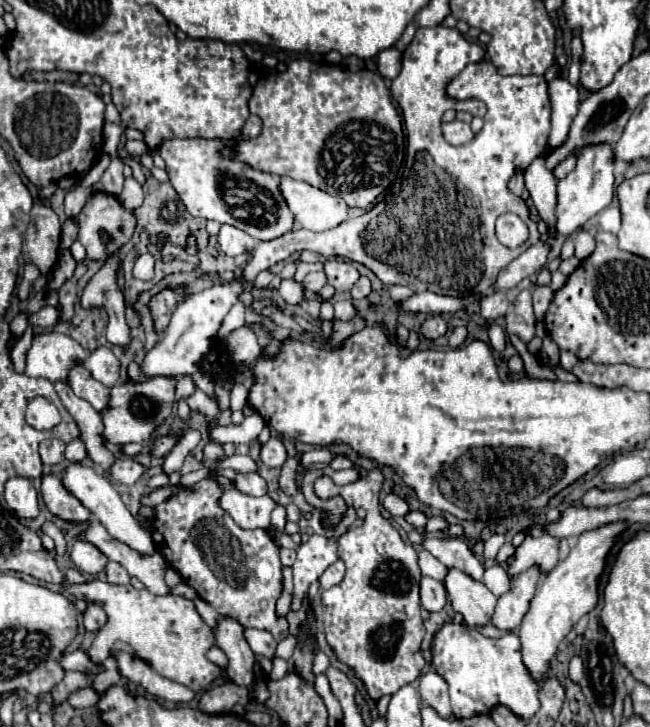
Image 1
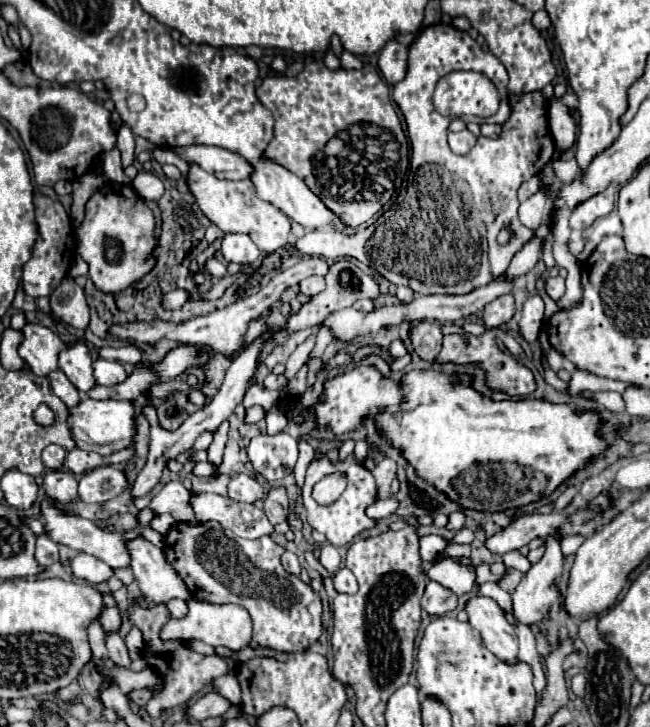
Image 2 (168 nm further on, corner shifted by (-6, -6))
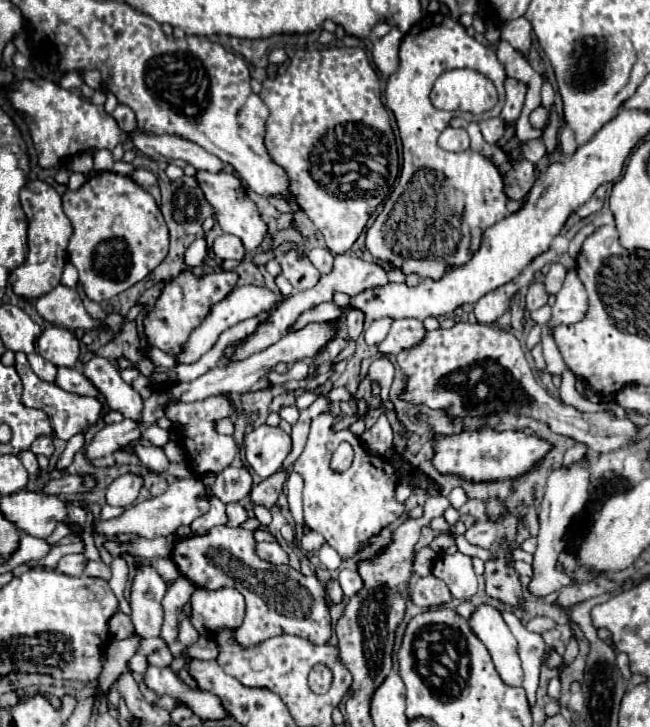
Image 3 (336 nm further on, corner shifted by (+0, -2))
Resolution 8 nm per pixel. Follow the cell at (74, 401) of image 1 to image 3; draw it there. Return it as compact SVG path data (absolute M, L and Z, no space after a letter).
M31 352L27 354L27 360L31 364L31 370L41 378L41 380L47 380L47 382L55 382L55 374L57 374L57 368L45 360L43 356L39 356L37 352Z

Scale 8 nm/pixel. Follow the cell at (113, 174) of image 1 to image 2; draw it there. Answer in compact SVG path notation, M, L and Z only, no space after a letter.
M125 124L117 132L117 148L121 150L123 168L131 166L135 160L135 138L133 138L133 132Z

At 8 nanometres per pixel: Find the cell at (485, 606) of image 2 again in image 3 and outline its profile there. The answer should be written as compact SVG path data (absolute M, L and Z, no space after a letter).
M477 606L477 612L469 620L471 630L477 638L487 646L493 664L507 686L521 686L523 684L523 668L517 656L515 636L507 628L503 616L493 606Z

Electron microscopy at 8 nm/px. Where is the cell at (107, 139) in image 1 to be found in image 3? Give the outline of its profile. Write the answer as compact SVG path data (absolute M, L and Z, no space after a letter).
M97 150L93 154L95 158L95 170L97 172L103 172L103 170L111 170L113 168L113 156L109 150Z

